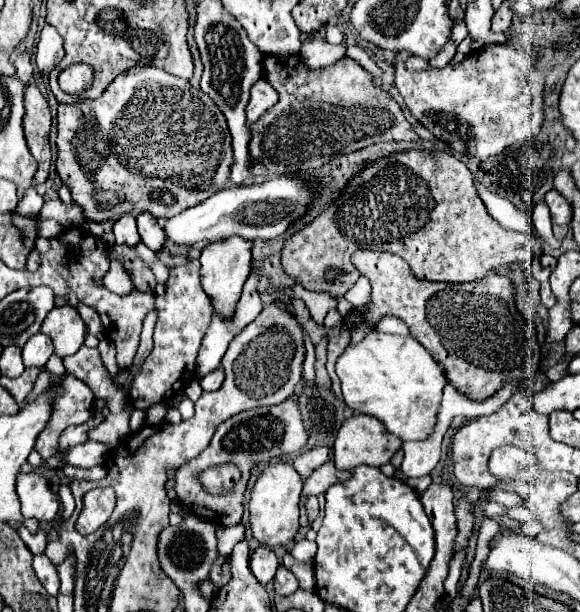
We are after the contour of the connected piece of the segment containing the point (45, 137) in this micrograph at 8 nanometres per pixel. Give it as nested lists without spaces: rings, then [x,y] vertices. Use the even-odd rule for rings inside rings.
[[[34,82],[26,84],[26,88],[24,88],[24,108],[26,108],[24,138],[26,138],[26,144],[30,148],[30,154],[38,162],[34,182],[44,184],[48,178],[50,158],[52,158],[52,152],[50,152],[52,116],[50,116],[48,100],[42,96],[42,92],[38,90],[38,86]]]

